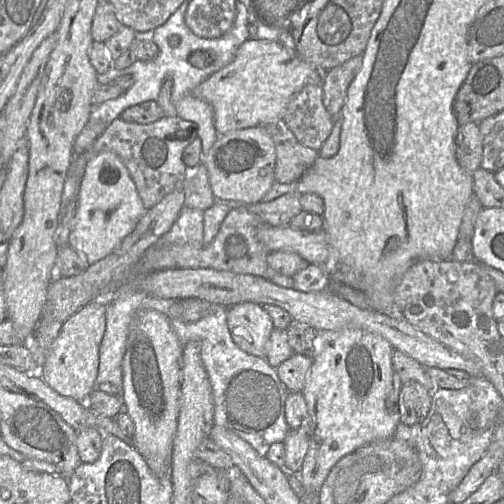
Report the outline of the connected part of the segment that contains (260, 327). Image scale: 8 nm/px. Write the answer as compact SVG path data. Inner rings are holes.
M241 302L227 307L227 324L241 350L265 358L266 344L275 326L261 304Z

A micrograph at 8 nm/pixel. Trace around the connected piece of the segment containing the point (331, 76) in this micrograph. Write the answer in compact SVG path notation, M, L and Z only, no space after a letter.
M363 54L352 57L343 64L323 72L323 104L334 119L341 113L349 85L358 74Z

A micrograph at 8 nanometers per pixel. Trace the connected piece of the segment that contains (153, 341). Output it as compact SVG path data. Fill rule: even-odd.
M139 309L132 317L122 361L124 410L134 422L131 444L158 478L171 478L182 384L182 344L165 314Z

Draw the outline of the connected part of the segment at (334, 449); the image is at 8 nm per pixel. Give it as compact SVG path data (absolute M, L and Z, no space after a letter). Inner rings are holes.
M351 328L317 331L311 369L302 390L309 414L309 448L300 470L300 479L308 493L320 492L329 472L341 458L395 434L401 423L399 397L402 382L393 368L393 352L390 342L378 334Z

